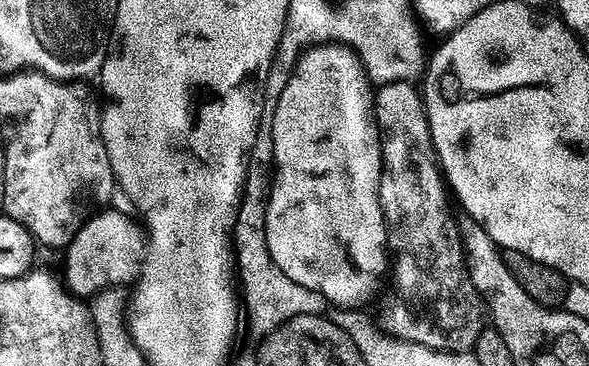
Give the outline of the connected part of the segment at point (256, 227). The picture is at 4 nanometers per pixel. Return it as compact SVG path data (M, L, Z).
M266 206L260 209L240 209L238 212L238 224L236 226L236 257L240 262L240 283L246 287L244 289L244 313L250 316L250 325L254 329L258 329L259 338L265 339L269 337L273 329L278 329L288 319L292 319L301 313L317 313L325 314L328 309L326 298L321 297L316 291L293 282L277 266L273 259L273 255L269 251L269 243L266 241Z

